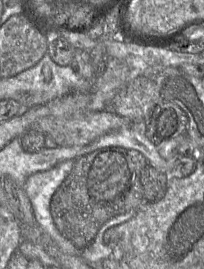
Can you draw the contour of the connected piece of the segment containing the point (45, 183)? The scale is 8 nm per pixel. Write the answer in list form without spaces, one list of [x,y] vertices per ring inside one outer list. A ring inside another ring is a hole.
[[[67,160],[49,170],[32,174],[23,186],[37,224],[61,250],[63,246],[69,248],[70,245],[61,237],[58,231],[59,227],[54,222],[53,197],[72,171],[73,165],[73,160]]]

